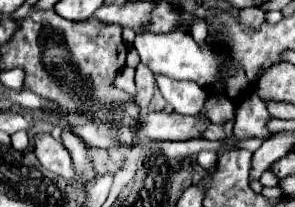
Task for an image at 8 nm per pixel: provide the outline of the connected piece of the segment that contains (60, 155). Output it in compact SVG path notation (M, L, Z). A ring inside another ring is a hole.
M38 133L34 137L34 147L32 147L36 159L52 173L58 173L66 179L74 179L74 167L72 159L68 155L68 149L62 145L62 141L54 139L50 133Z

